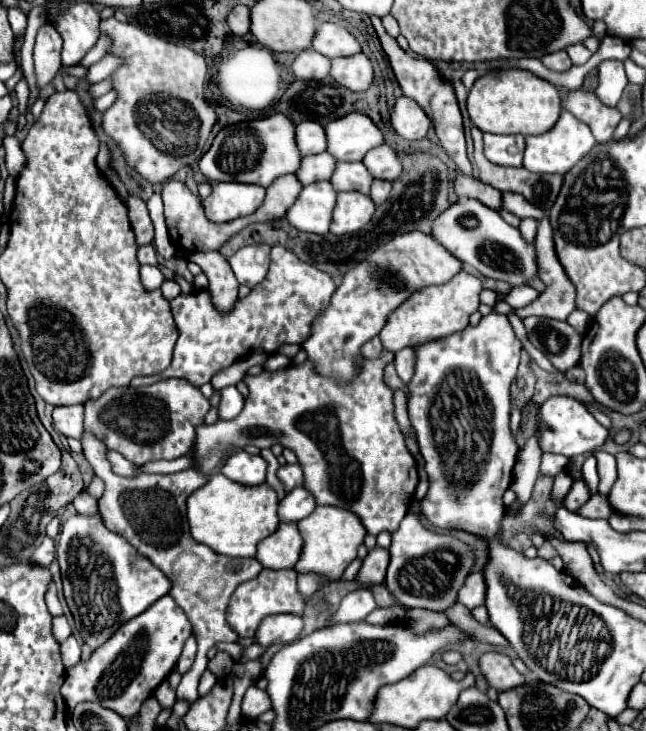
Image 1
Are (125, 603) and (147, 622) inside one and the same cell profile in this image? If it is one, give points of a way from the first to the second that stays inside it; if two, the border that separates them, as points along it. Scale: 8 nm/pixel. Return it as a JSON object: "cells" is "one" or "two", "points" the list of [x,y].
{"cells":"two","points":[[93,652],[99,649],[103,642],[122,625],[134,620],[134,617],[145,613],[146,609],[149,609],[158,599],[168,594]]}

